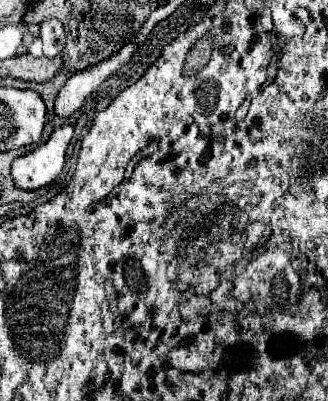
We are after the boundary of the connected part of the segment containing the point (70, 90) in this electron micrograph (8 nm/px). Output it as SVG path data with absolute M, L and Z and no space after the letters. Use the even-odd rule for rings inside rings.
M127 43L117 55L109 57L107 61L101 61L95 67L69 77L67 83L63 85L63 89L59 91L57 99L55 99L55 113L59 117L71 117L83 105L83 101L101 87L101 83L105 79L109 79L123 65L129 63L133 53L135 53L135 45Z

